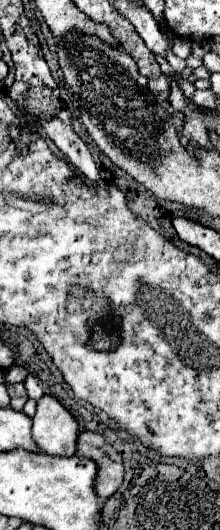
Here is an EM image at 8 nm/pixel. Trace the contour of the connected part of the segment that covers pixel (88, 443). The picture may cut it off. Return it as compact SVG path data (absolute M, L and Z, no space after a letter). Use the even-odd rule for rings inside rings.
M84 431L78 435L78 457L88 457L98 463L98 479L96 493L102 501L106 501L122 483L124 467L120 453L106 441L102 433Z

